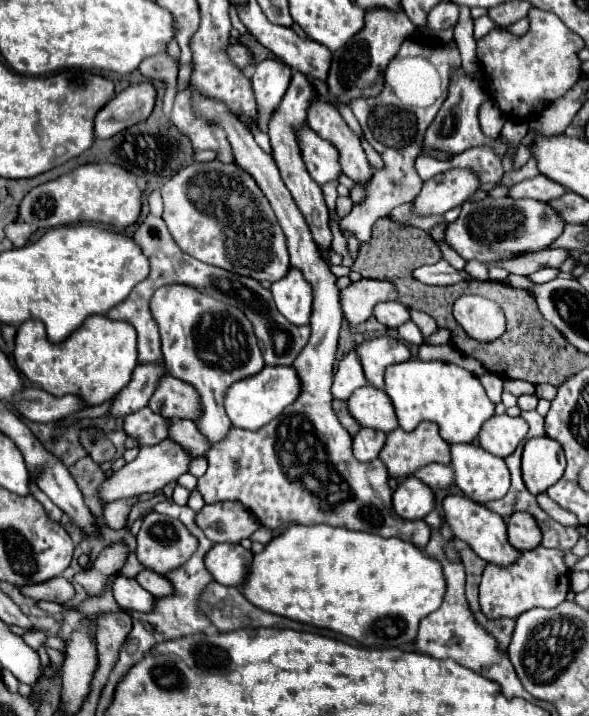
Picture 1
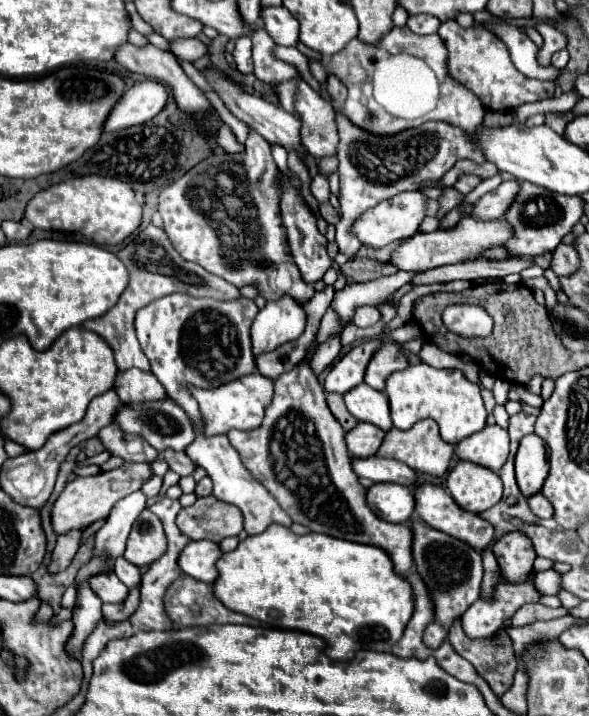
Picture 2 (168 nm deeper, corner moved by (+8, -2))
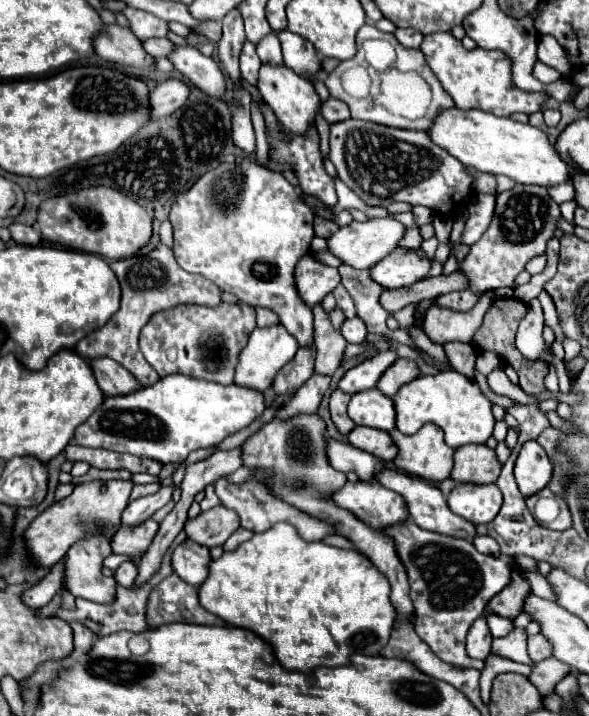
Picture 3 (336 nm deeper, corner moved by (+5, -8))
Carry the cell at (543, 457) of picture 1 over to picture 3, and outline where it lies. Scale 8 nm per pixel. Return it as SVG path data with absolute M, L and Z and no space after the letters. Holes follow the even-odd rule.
M535 440L525 442L515 462L515 480L519 484L521 494L525 498L537 494L549 484L551 474L553 474L553 464L543 452L543 448Z

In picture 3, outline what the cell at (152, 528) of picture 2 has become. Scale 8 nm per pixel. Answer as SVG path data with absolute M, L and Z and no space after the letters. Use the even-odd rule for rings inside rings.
M147 520L141 526L121 526L119 532L111 540L111 550L113 554L125 554L131 558L133 564L141 560L141 556L147 552L151 540L157 534L159 524L155 520Z

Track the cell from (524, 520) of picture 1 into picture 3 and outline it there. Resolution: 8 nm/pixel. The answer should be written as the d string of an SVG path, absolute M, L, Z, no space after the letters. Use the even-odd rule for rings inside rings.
M511 570L511 584L507 584L503 592L491 598L491 602L487 604L487 612L495 612L503 618L515 618L521 612L527 592L531 592L527 578L519 570Z

